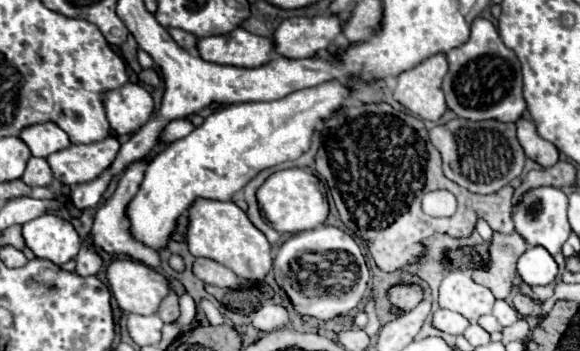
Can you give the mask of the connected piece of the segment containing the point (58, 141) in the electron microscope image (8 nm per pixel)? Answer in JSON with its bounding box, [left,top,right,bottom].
[18,123,70,159]

